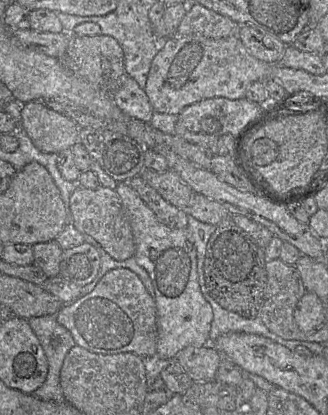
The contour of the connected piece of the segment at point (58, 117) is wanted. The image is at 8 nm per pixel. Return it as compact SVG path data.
M42 101L21 105L20 129L45 153L60 153L80 142L81 128Z

